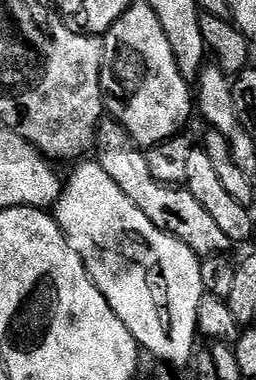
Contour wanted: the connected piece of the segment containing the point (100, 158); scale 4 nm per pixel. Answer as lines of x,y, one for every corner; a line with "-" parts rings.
104,118
95,133
95,146
93,148
94,158
117,181
121,193
157,225
165,233
177,237
189,247
193,253
200,257
212,255
223,255
233,247
229,237
225,237
224,231
213,221
213,216
206,211
205,205
193,197
193,193
179,187
168,187
165,183
158,183
149,173
144,152
135,146
134,141
129,137
127,130
122,127
116,119

